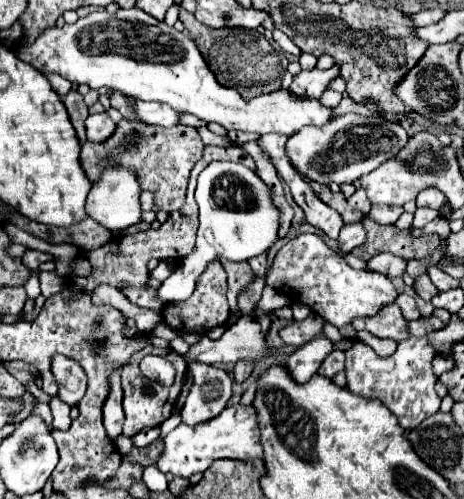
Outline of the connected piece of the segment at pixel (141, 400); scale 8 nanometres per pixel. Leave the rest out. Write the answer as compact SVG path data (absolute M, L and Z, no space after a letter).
M145 346L141 352L133 354L133 356L129 358L129 362L121 368L123 410L125 410L123 434L129 436L129 438L135 436L139 430L143 430L143 428L147 428L147 426L159 426L161 422L165 422L165 420L171 416L171 412L173 412L173 404L175 404L175 400L177 400L177 396L179 396L179 392L181 392L181 380L183 380L185 372L187 372L187 364L185 364L185 360L183 360L175 350L171 350L171 348L163 348L163 350L159 352L159 356L167 358L167 360L175 366L175 370L177 370L175 382L173 382L173 386L163 386L163 384L151 382L151 380L147 380L147 378L141 374L141 370L139 370L139 360L143 360L143 356L147 356L147 354L155 354L155 348L153 348L153 346Z

